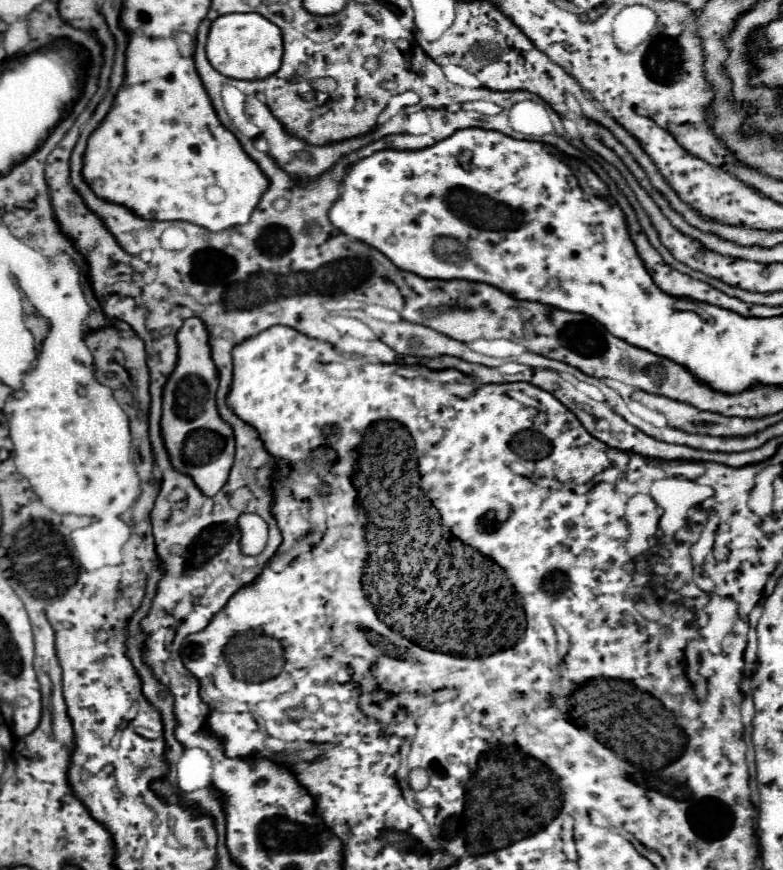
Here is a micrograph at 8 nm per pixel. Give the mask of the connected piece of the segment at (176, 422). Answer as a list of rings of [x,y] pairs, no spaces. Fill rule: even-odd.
[[[199,317],[185,319],[179,341],[179,361],[163,389],[163,441],[177,471],[193,477],[205,495],[215,495],[227,483],[235,455],[235,435],[217,411],[217,367],[209,351],[209,333]],[[189,383],[189,393],[187,393]],[[189,397],[189,407],[187,407]]]

